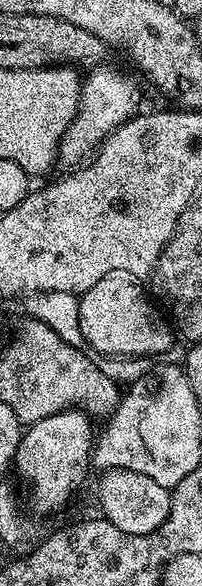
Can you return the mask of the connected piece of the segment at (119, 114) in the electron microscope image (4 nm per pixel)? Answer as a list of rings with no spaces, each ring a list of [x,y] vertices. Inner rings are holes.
[[[99,65],[85,76],[82,83],[82,97],[78,102],[78,112],[68,125],[64,137],[58,146],[58,159],[67,163],[67,168],[74,169],[87,162],[96,148],[108,138],[120,125],[127,123],[139,114],[138,102],[142,91],[130,75],[122,71],[113,71],[110,65]]]

